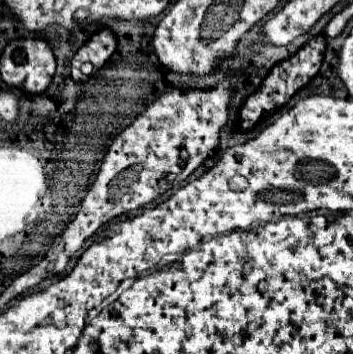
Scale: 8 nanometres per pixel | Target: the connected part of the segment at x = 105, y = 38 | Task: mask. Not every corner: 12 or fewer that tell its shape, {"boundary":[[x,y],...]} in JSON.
{"boundary":[[101,28],[77,50],[71,76],[83,80],[81,66],[101,68],[117,48],[117,36]]}

